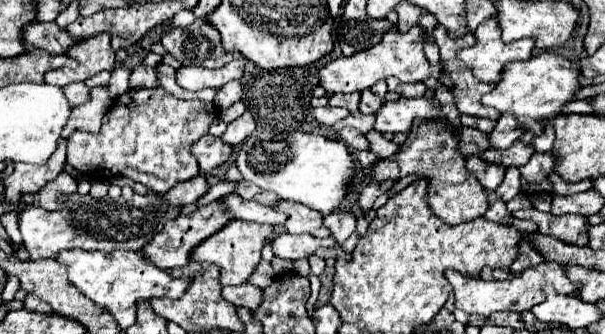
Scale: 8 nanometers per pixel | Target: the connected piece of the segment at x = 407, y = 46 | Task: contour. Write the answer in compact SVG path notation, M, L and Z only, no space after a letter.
M420 25L412 27L408 33L398 33L398 31L388 31L382 39L380 45L370 47L366 51L360 51L352 57L340 57L326 67L320 69L320 85L328 93L354 93L354 91L364 91L372 87L378 79L386 77L396 77L402 83L414 83L414 81L424 81L426 77L438 79L446 89L452 87L452 79L444 73L442 65L430 65L426 55L424 55L424 29Z

